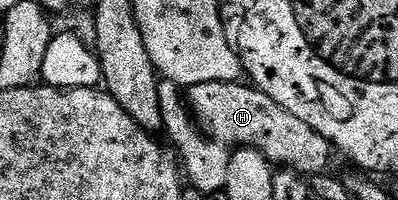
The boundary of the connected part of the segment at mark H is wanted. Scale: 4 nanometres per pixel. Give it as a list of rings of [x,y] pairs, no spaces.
[[[203,82],[199,86],[188,89],[187,103],[201,131],[217,144],[256,148],[269,159],[270,164],[296,172],[306,178],[330,171],[329,159],[335,156],[335,152],[329,141],[324,140],[315,130],[311,130],[307,122],[299,122],[295,114],[283,110],[279,102],[267,98],[267,94],[263,94],[255,86],[245,82]]]

